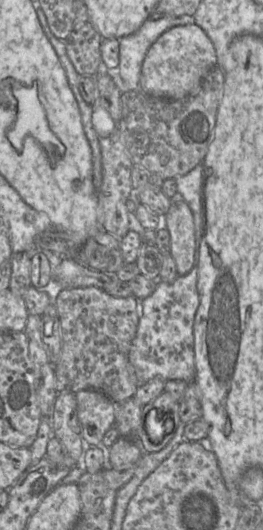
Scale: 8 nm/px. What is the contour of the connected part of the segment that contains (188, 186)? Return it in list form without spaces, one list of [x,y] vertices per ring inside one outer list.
[[[201,163],[187,174],[175,178],[177,185],[177,196],[188,204],[193,213],[196,230],[196,262],[199,246],[204,236],[204,174],[204,165]]]

